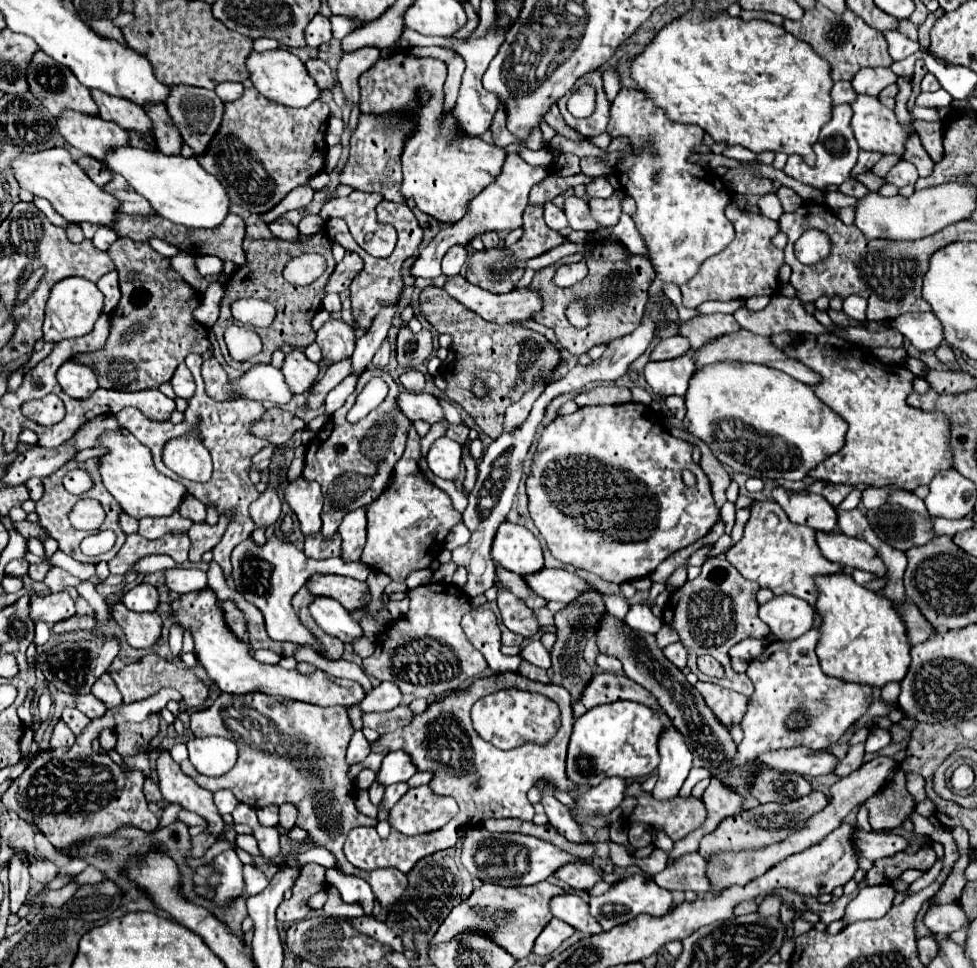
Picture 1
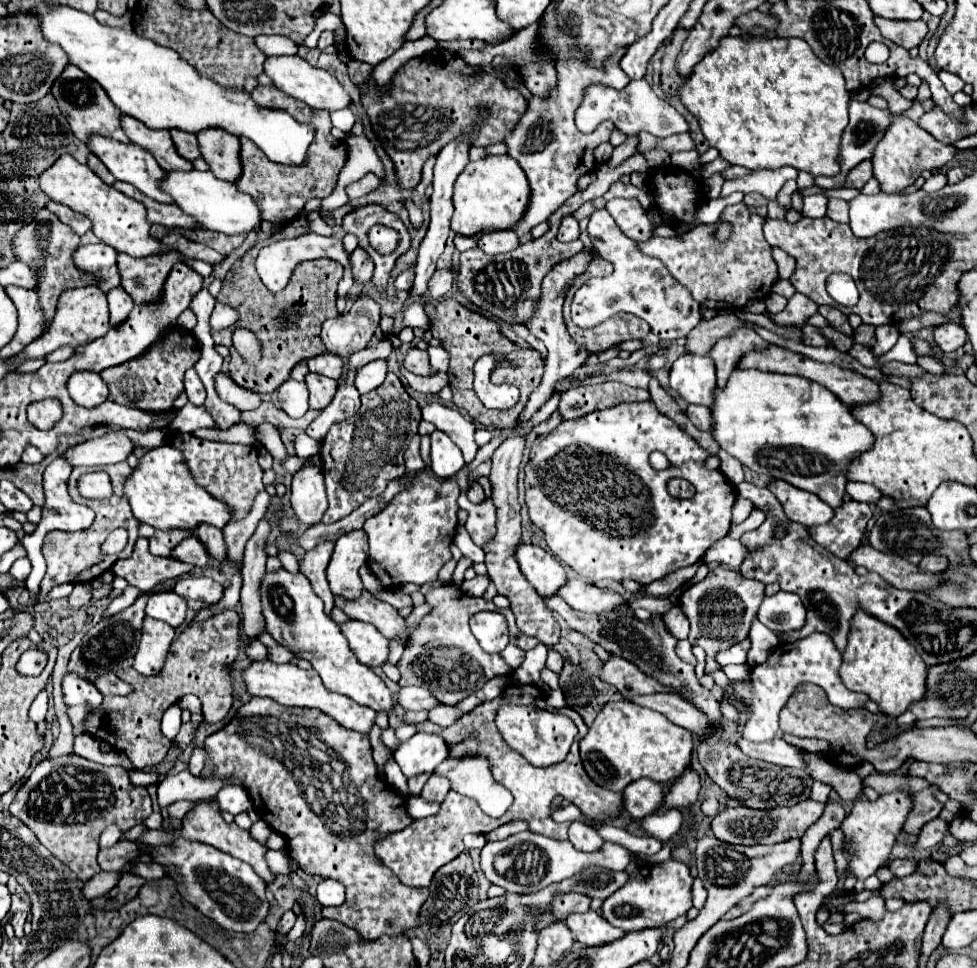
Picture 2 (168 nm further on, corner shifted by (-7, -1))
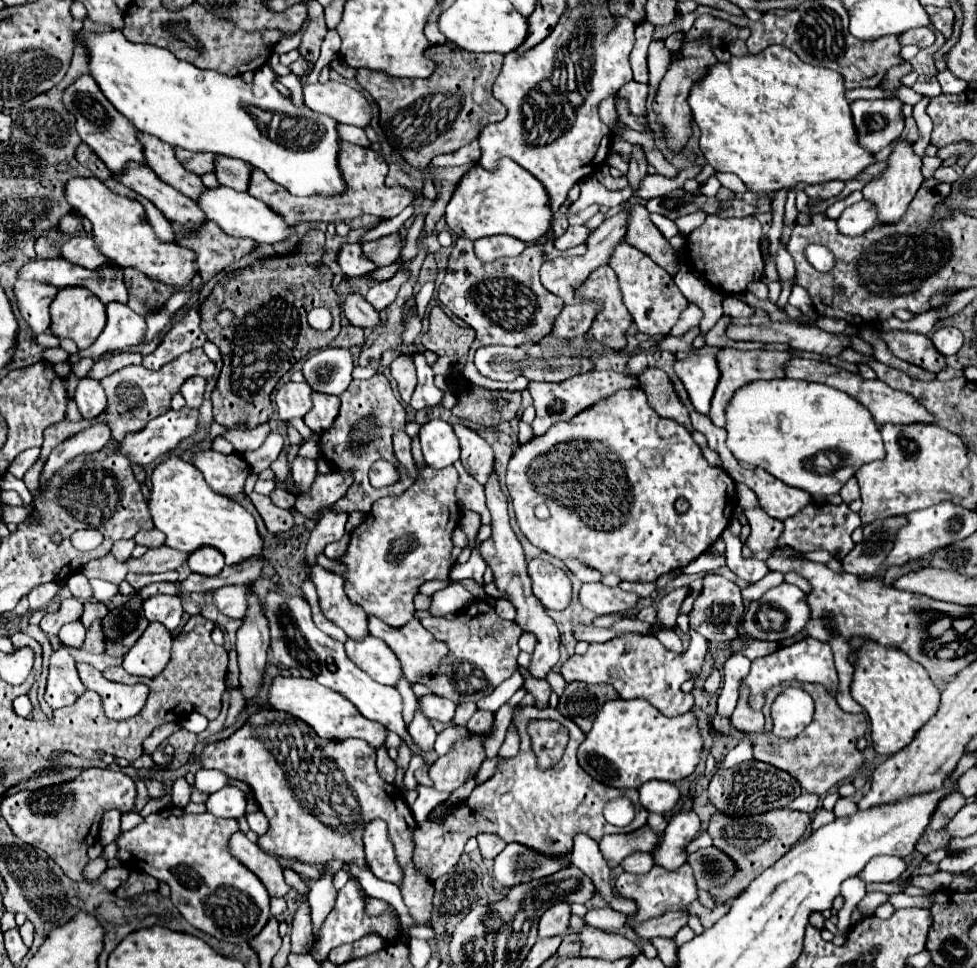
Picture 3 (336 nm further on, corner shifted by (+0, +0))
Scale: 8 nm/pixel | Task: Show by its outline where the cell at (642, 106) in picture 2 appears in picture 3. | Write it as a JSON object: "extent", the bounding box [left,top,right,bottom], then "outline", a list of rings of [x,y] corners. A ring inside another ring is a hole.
{"extent":[619,81,647,115],"outline":[[[629,81],[619,89],[619,95],[629,101],[629,109],[633,115],[645,115],[645,99],[647,99],[647,85]]]}

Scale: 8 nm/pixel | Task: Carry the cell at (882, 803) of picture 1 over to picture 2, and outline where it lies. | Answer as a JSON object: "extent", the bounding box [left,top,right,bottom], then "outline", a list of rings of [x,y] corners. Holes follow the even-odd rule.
{"extent":[904,790,942,834],"outline":[[[928,790],[912,792],[912,812],[908,812],[908,820],[904,822],[904,832],[908,834],[918,834],[920,828],[934,820],[942,810],[942,804],[934,800],[934,796]]]}

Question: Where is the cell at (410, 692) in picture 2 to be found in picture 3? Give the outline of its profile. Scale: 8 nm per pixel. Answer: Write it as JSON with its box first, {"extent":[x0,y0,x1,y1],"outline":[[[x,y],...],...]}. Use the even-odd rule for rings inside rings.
{"extent":[419,695,457,723],"outline":[[[425,695],[419,701],[421,701],[421,707],[423,707],[423,713],[429,719],[435,719],[435,721],[441,721],[441,723],[453,721],[455,707],[457,707],[453,701],[445,699],[445,697],[437,697],[437,695]]]}

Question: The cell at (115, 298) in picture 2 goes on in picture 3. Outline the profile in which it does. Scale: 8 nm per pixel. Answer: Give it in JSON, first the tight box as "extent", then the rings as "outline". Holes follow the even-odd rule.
{"extent":[71,303,147,363],"outline":[[[107,303],[107,325],[103,333],[97,337],[97,341],[91,347],[73,355],[71,361],[75,363],[81,357],[99,359],[105,351],[121,351],[131,345],[141,345],[145,343],[145,333],[147,333],[145,317],[137,315],[127,305]]]}

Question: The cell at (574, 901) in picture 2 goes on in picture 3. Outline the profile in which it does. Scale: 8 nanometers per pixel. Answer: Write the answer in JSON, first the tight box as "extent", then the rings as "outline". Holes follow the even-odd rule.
{"extent":[539,903,571,937],"outline":[[[557,903],[549,911],[543,913],[539,921],[539,937],[555,937],[555,935],[565,935],[569,927],[569,917],[571,909],[569,903]]]}

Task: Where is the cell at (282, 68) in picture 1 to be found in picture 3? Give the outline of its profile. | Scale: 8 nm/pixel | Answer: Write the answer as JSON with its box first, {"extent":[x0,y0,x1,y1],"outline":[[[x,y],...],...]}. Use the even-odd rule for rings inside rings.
{"extent":[303,81,371,129],"outline":[[[329,81],[325,85],[305,85],[303,87],[305,105],[317,113],[325,113],[329,117],[335,117],[339,123],[355,125],[365,129],[371,121],[371,105],[365,99],[363,93],[357,89]]]}

